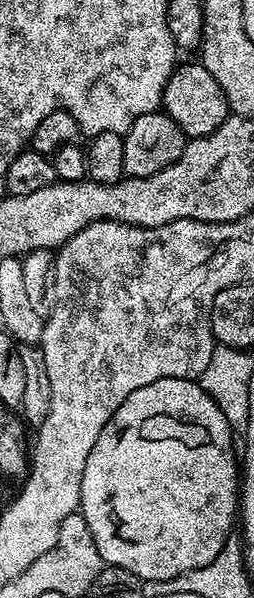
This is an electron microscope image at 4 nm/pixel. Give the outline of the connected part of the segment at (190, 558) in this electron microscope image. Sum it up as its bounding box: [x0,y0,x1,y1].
[80,374,236,582]

